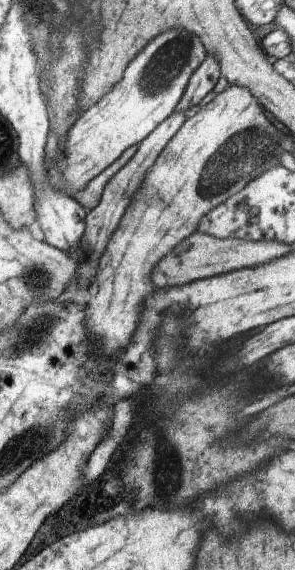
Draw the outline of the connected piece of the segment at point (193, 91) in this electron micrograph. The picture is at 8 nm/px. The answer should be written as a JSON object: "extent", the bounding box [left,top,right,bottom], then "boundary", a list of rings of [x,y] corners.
{"extent":[176,53,221,111],"boundary":[[[209,53],[199,69],[191,77],[184,92],[183,99],[180,100],[176,111],[188,110],[195,105],[199,105],[202,98],[211,92],[216,86],[221,76],[221,69],[217,58]]]}

